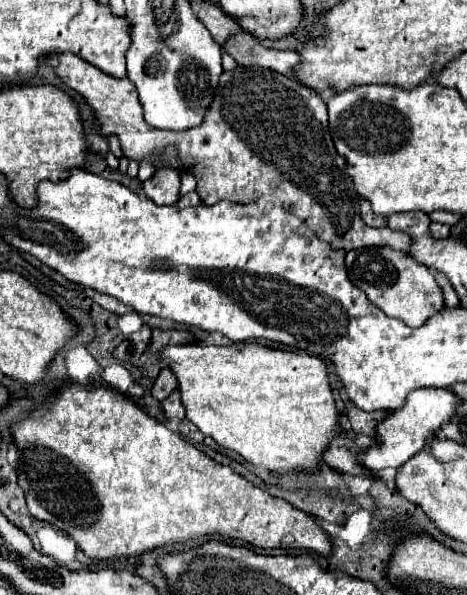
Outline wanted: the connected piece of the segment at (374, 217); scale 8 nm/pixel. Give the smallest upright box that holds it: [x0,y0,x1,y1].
[360,198,386,228]

